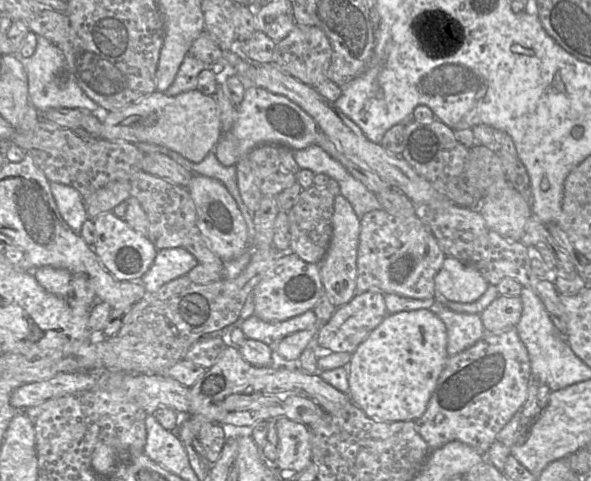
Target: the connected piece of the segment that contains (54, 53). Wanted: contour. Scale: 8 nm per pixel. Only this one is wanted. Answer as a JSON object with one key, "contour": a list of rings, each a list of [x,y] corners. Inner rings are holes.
{"contour":[[[37,36],[34,54],[27,59],[20,59],[25,67],[28,78],[29,103],[40,113],[54,108],[87,109],[103,121],[108,112],[91,100],[78,85],[73,73],[69,72],[64,55],[60,48],[42,36]],[[65,73],[65,81],[60,74]]]}

